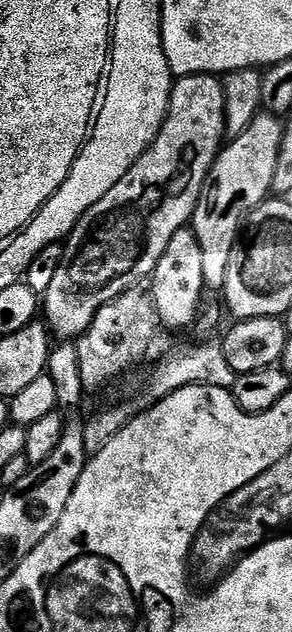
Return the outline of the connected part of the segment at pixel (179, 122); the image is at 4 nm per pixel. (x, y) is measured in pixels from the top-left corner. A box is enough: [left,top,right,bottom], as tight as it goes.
[43,75,226,341]

